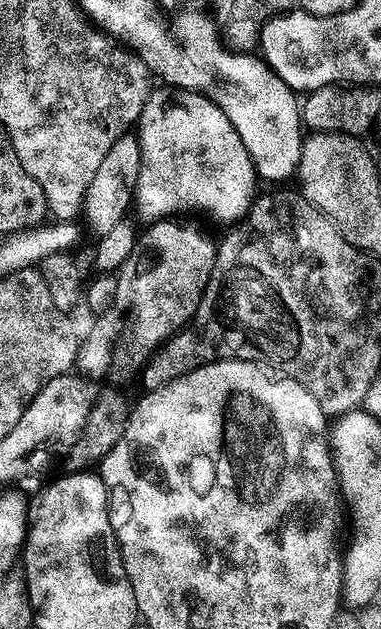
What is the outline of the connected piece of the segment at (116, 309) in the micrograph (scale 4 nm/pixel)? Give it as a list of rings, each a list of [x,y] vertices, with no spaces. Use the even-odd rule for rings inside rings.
[[[171,218],[152,221],[137,238],[134,249],[115,272],[114,301],[107,311],[97,314],[88,332],[83,332],[80,347],[76,350],[74,367],[79,374],[97,381],[107,380],[107,375],[128,375],[151,360],[154,352],[166,340],[171,339],[181,327],[189,322],[190,312],[202,290],[202,273],[212,266],[217,244],[211,243],[202,232]]]

